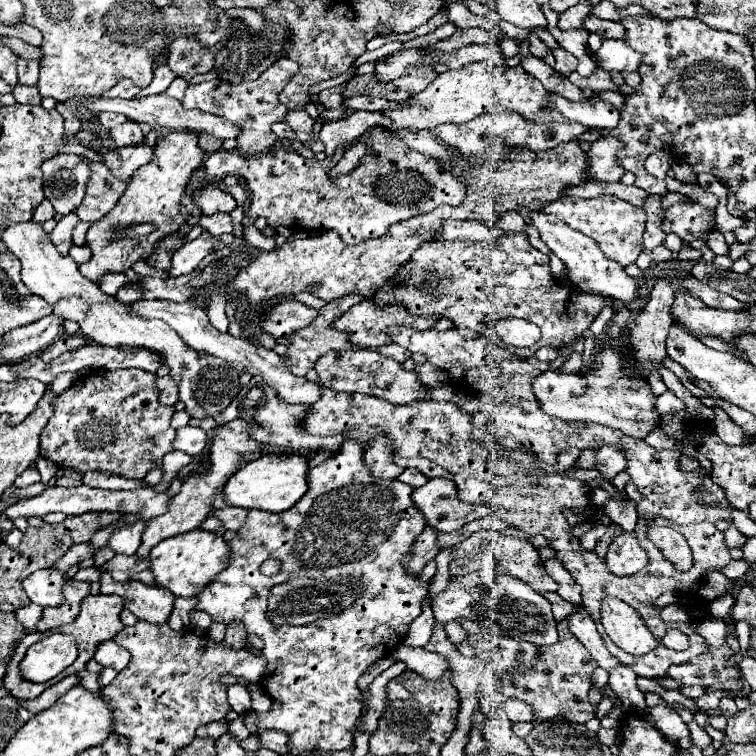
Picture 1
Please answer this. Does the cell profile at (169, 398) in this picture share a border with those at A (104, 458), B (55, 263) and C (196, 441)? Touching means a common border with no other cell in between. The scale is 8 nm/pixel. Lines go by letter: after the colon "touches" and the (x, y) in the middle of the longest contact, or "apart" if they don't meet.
A: touches (157, 394)
B: touches (172, 378)
C: apart

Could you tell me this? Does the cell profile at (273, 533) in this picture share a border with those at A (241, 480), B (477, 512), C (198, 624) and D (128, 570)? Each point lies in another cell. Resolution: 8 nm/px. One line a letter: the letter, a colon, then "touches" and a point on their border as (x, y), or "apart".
A: touches (292, 506)
B: touches (416, 508)
C: touches (205, 612)
D: apart

